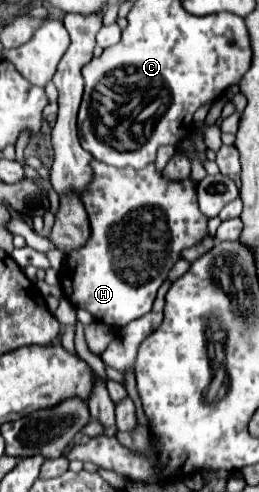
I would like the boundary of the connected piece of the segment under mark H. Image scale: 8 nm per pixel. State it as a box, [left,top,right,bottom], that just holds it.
[60,160,208,328]

